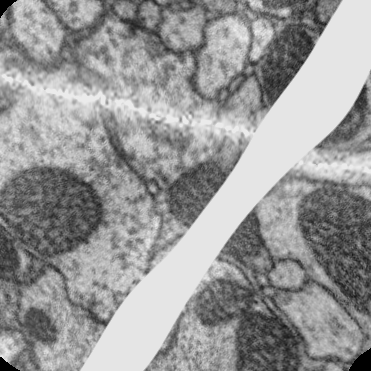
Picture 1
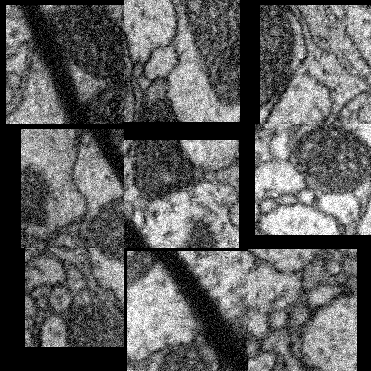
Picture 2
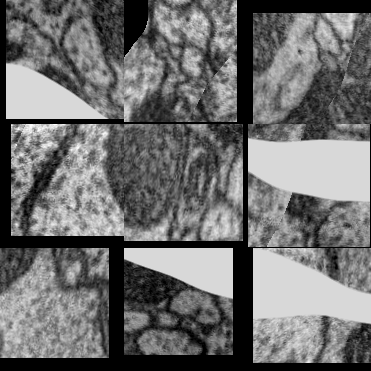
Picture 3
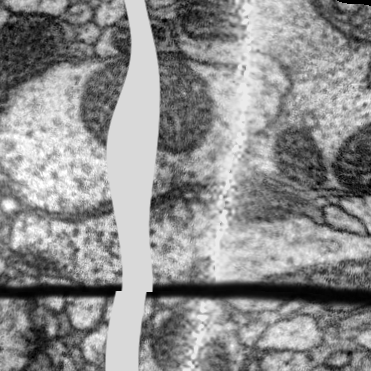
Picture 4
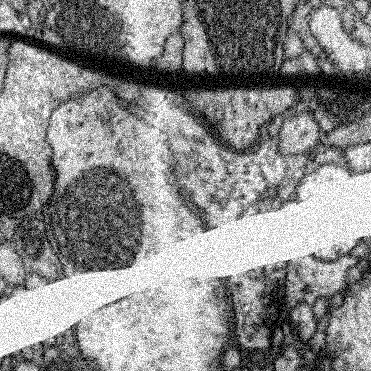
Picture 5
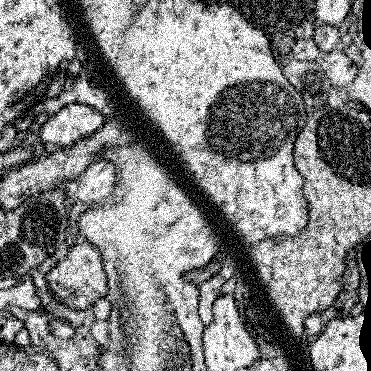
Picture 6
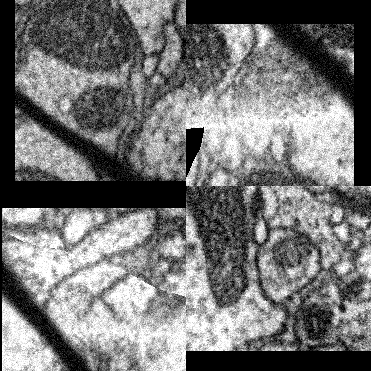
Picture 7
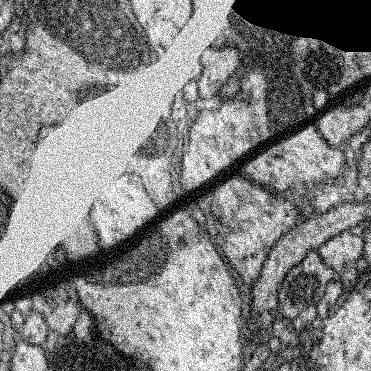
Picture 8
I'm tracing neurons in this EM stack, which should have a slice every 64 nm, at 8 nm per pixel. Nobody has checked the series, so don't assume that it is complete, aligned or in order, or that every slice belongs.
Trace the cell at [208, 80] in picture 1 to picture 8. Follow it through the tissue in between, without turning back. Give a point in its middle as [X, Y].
[341, 251]

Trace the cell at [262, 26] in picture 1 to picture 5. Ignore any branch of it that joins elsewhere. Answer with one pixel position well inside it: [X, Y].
[363, 158]

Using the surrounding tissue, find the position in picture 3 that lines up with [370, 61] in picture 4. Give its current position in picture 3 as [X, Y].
[81, 292]

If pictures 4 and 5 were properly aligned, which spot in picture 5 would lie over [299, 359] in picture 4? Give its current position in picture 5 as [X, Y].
[351, 20]

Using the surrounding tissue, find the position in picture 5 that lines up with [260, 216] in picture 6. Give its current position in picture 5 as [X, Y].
[89, 117]

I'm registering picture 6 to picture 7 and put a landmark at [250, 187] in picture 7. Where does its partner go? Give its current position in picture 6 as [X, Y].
[122, 349]

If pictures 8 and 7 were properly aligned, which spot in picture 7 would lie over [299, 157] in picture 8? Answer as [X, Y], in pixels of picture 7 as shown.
[252, 323]

